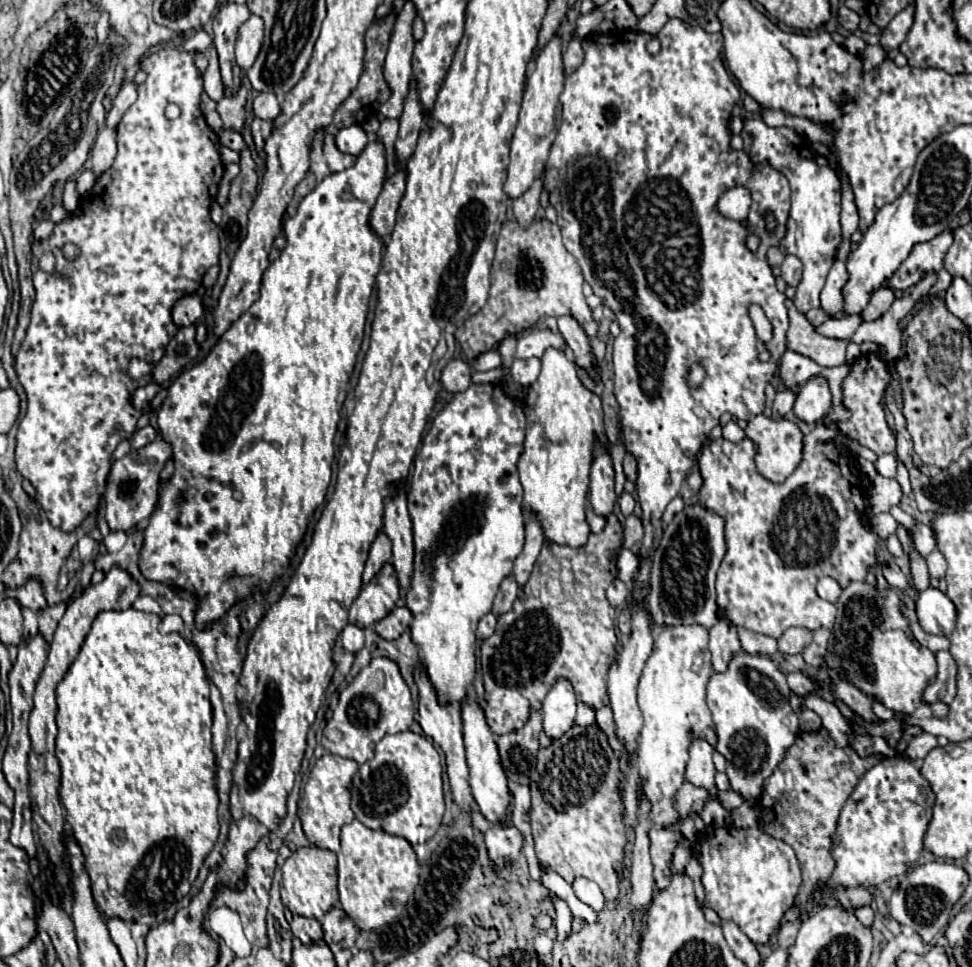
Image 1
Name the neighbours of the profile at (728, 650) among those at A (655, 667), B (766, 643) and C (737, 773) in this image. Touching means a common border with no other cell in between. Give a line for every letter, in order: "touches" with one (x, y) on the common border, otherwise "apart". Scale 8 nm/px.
A: touches (710, 652)
B: touches (739, 639)
C: touches (728, 661)

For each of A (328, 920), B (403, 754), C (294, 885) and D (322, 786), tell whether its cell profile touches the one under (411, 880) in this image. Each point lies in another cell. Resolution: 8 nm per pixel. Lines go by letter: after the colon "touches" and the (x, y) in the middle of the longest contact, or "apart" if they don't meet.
A: touches (349, 917)
B: touches (384, 830)
C: touches (337, 880)
D: touches (340, 832)

